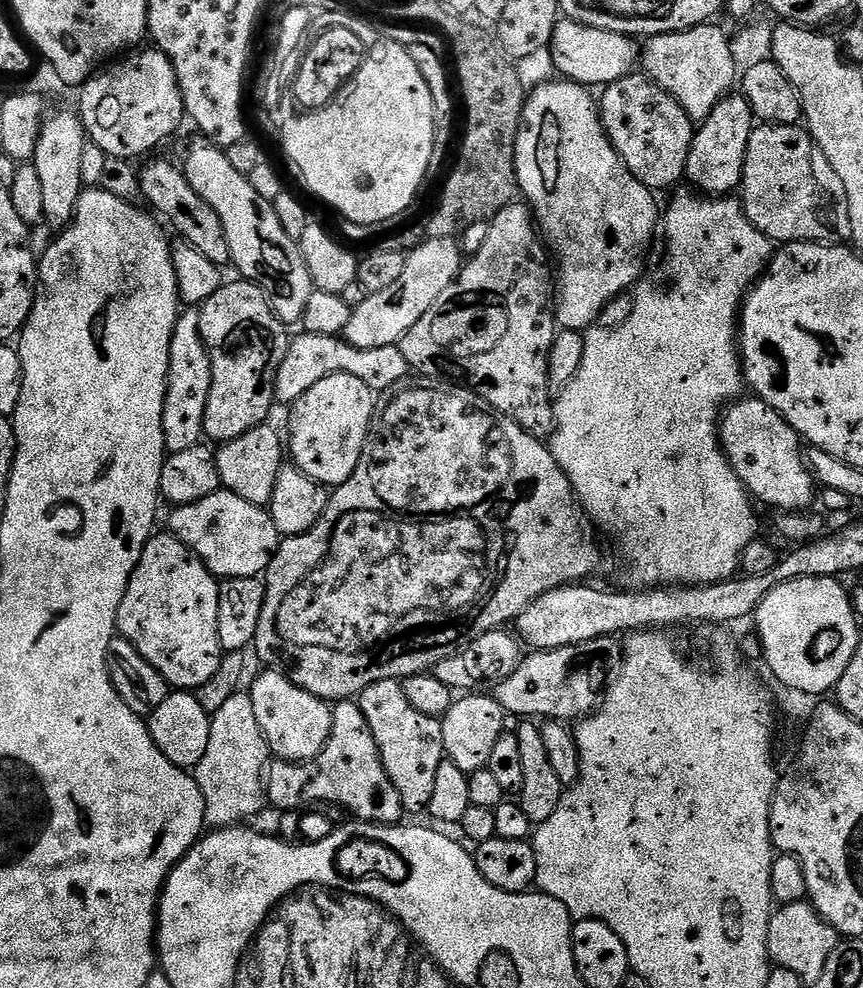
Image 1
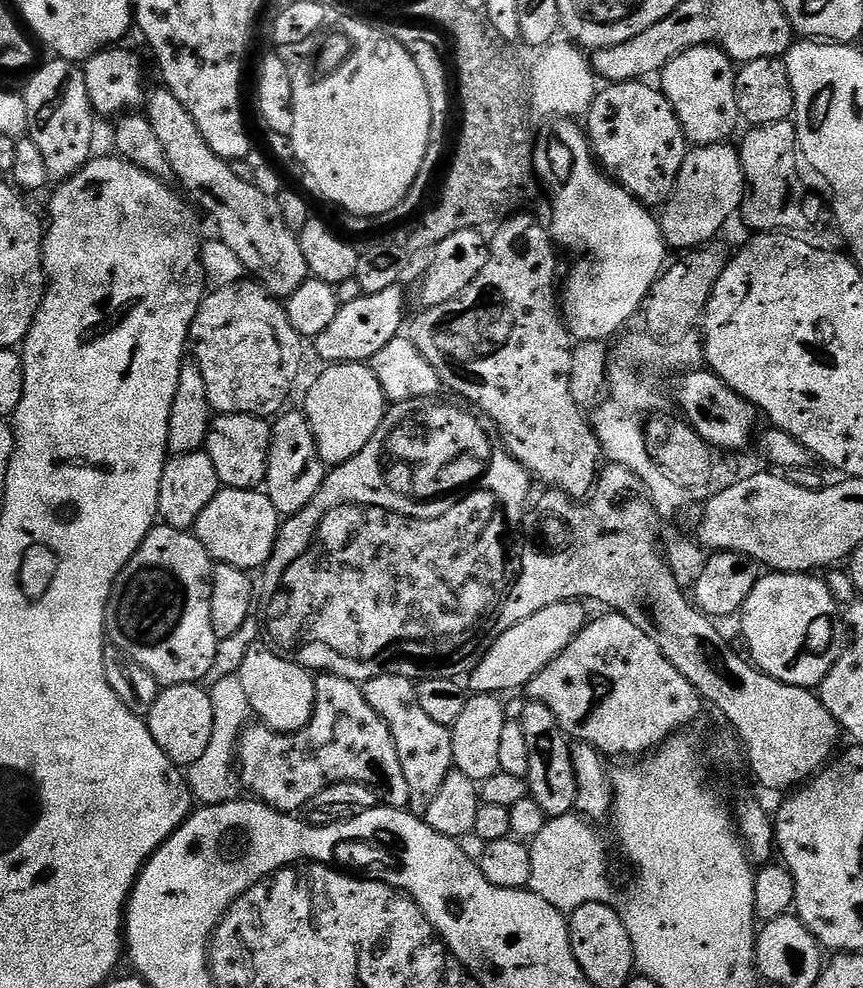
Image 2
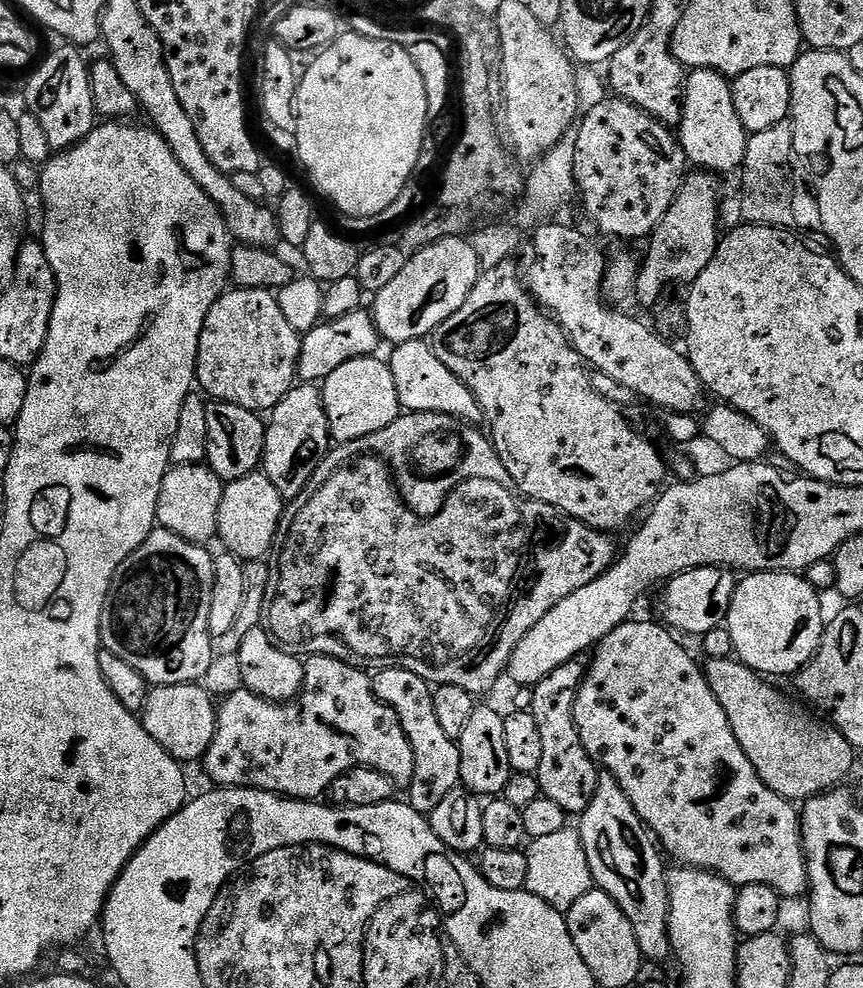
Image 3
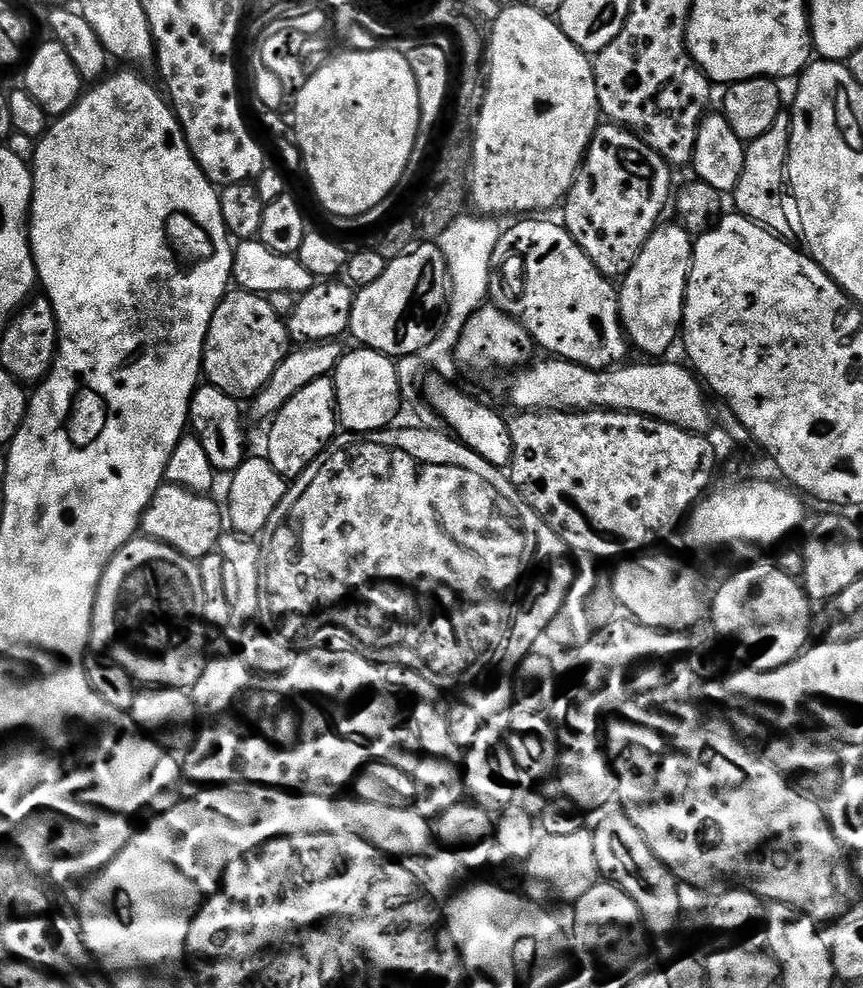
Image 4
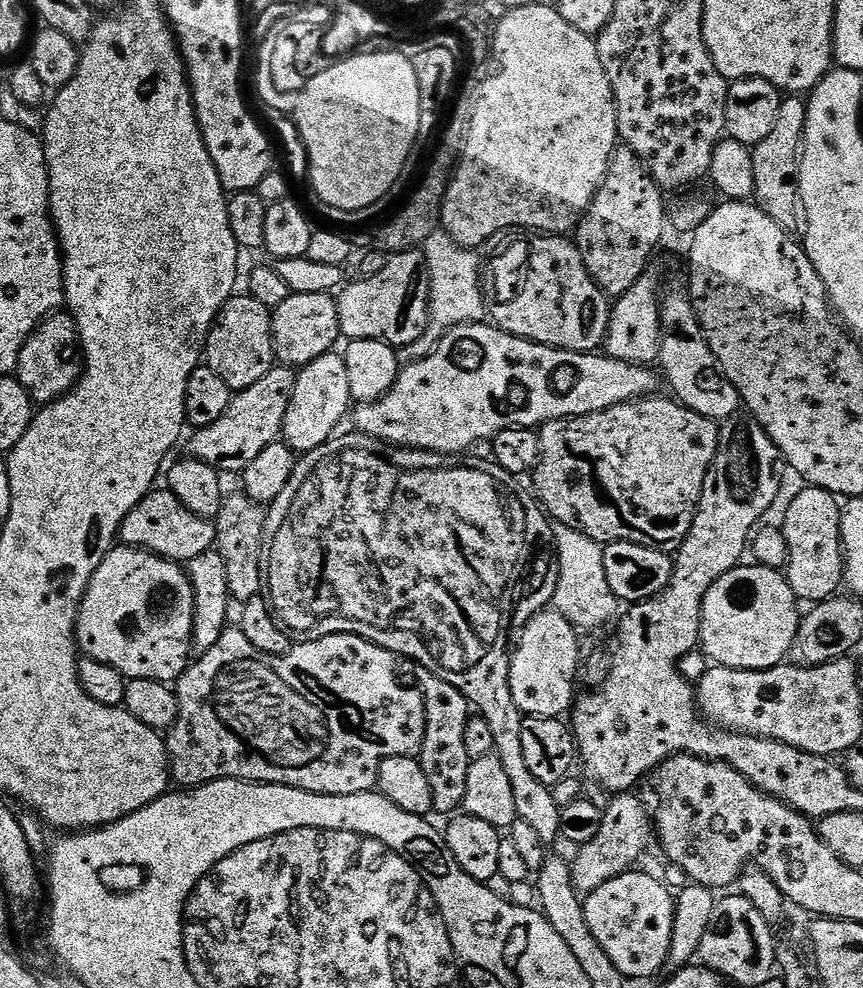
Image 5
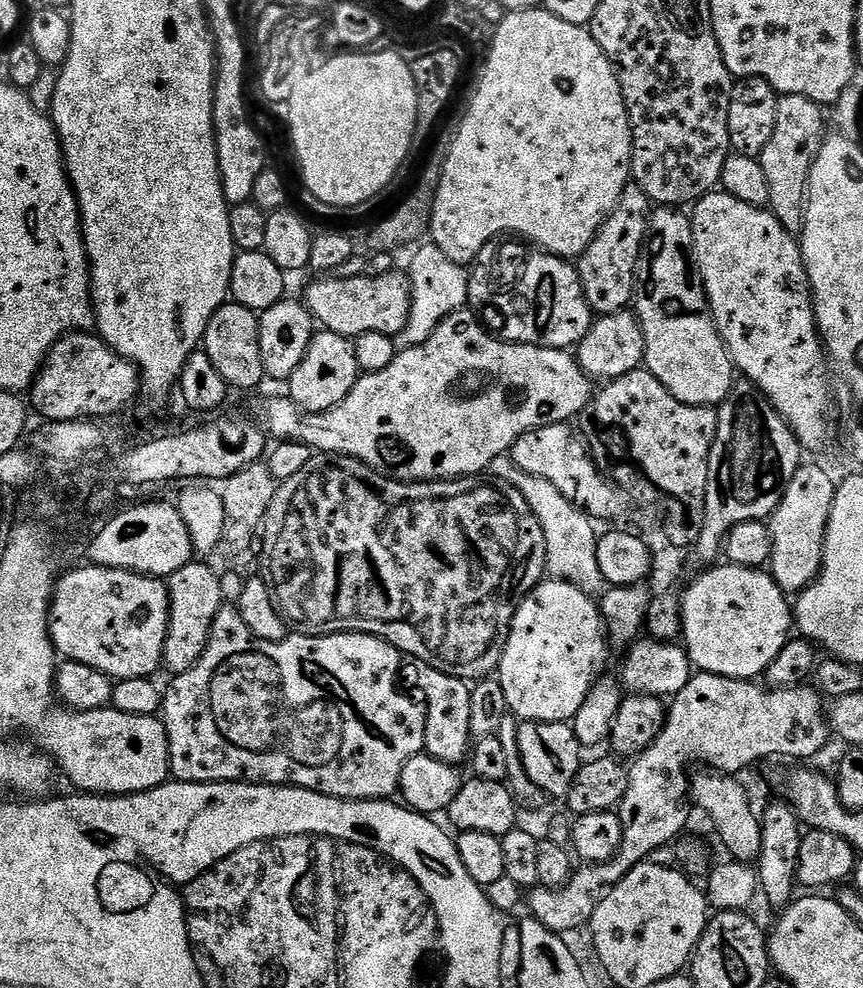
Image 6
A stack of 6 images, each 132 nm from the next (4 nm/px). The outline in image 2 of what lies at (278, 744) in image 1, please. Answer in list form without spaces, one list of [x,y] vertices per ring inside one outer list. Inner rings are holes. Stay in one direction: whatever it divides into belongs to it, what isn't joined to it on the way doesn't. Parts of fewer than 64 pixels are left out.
[[[267,643],[250,646],[238,673],[252,707],[253,717],[275,732],[297,732],[310,722],[316,701],[316,676],[308,669],[282,658]]]

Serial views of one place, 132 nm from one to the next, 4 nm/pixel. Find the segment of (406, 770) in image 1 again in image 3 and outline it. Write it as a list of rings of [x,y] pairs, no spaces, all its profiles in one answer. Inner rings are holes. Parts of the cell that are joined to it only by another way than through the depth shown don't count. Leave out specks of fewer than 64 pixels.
[[[378,668],[372,676],[372,689],[376,697],[402,722],[410,750],[414,750],[414,782],[406,789],[407,803],[415,812],[431,814],[436,807],[460,784],[460,745],[442,730],[434,711],[433,685],[427,684],[414,670]]]

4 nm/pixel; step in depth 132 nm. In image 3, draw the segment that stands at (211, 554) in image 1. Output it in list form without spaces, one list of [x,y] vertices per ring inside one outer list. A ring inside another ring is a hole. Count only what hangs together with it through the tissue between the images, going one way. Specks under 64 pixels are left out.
[[[263,471],[251,472],[246,478],[225,483],[222,502],[218,510],[216,530],[218,540],[225,544],[231,555],[245,562],[260,562],[264,555],[273,551],[276,531],[280,529],[280,519],[284,517],[286,501],[274,490],[274,482],[266,478]]]

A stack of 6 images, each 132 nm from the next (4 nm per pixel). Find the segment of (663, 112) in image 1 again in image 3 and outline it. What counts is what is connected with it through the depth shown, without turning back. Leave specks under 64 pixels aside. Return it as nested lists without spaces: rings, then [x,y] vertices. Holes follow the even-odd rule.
[[[607,98],[600,105],[585,111],[583,116],[584,121],[576,128],[574,174],[579,199],[584,199],[585,214],[596,223],[597,230],[604,236],[613,236],[616,240],[641,241],[651,237],[658,222],[662,222],[666,210],[670,210],[676,201],[680,185],[684,183],[686,161],[677,133],[648,112],[619,98]]]

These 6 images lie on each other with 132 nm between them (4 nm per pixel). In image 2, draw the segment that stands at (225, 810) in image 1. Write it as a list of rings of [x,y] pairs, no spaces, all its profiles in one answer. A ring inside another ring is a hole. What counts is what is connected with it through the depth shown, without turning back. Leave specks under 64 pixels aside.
[[[239,675],[222,678],[209,687],[211,706],[214,709],[214,730],[210,733],[210,742],[198,762],[187,765],[186,779],[192,795],[201,805],[221,804],[237,799],[242,785],[238,775],[236,749],[240,746],[240,736],[244,729],[253,723],[254,717],[246,690],[243,689]]]

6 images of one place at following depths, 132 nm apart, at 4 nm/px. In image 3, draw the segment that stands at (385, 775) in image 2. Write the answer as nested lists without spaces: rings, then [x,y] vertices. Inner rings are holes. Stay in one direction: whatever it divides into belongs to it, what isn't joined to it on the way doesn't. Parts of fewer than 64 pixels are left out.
[[[309,656],[304,665],[304,686],[296,699],[287,702],[267,700],[241,687],[236,693],[230,693],[219,701],[214,742],[210,742],[202,767],[208,771],[209,778],[214,782],[213,785],[221,788],[257,788],[263,792],[274,792],[277,796],[286,796],[293,800],[315,801],[327,793],[334,778],[338,778],[343,772],[348,772],[352,768],[378,770],[386,774],[386,778],[390,778],[390,782],[396,785],[397,789],[406,790],[414,782],[414,750],[410,750],[410,742],[406,738],[406,730],[402,730],[402,722],[398,722],[398,714],[394,714],[394,710],[390,710],[390,706],[386,706],[374,694],[372,676],[365,669],[350,666],[333,656]]]

